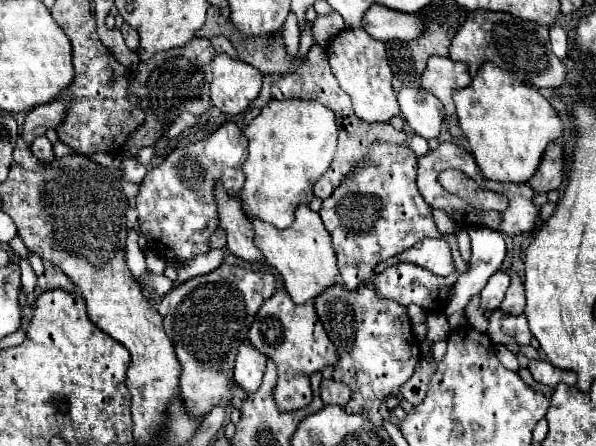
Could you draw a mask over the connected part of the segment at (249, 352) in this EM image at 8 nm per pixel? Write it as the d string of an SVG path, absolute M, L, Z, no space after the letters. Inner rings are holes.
M246 341L236 355L236 367L234 367L236 385L244 389L244 393L258 391L262 383L264 367L266 367L266 357Z

